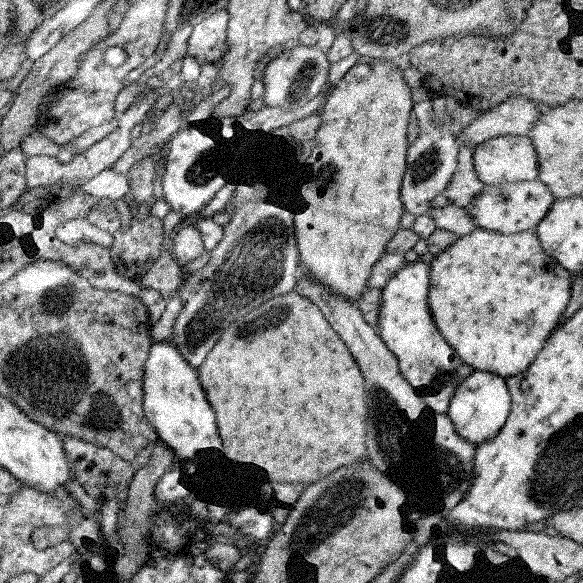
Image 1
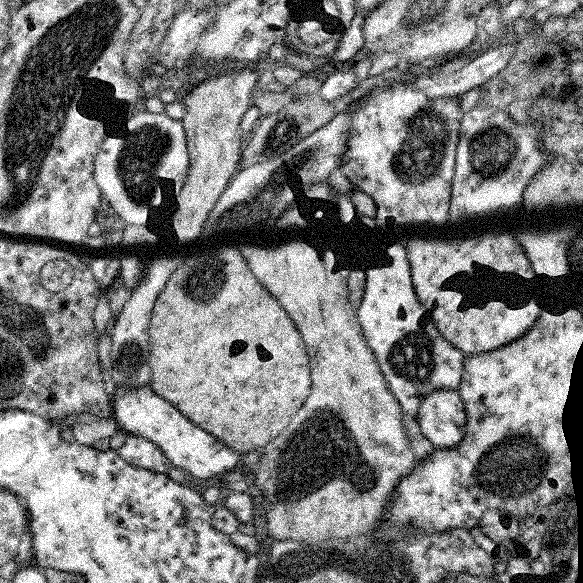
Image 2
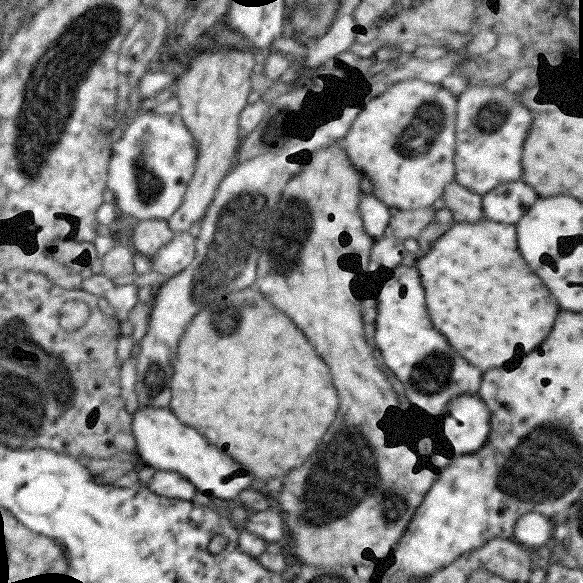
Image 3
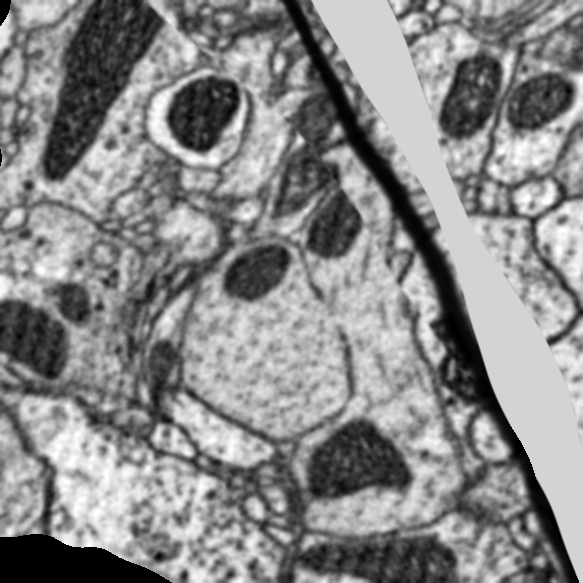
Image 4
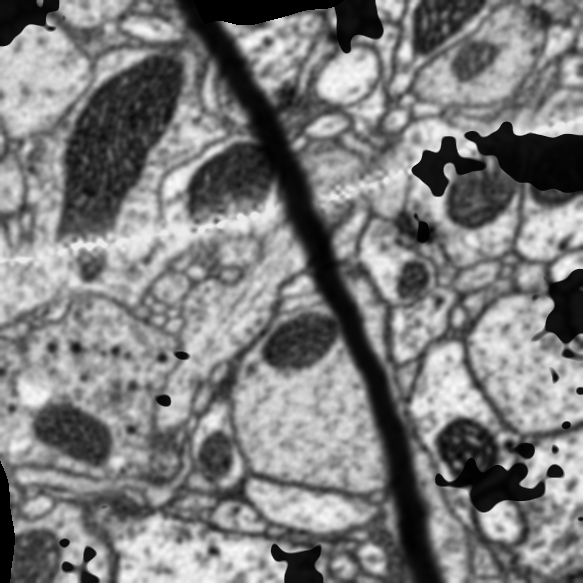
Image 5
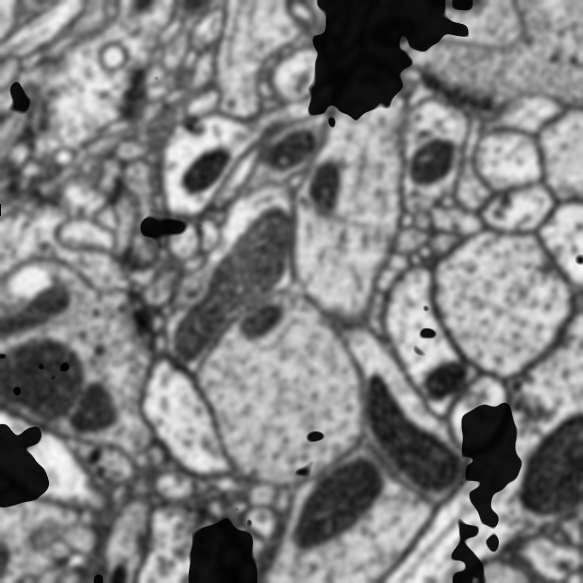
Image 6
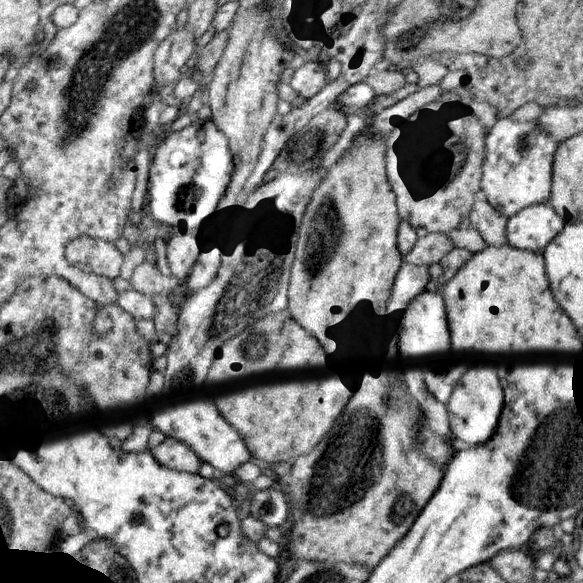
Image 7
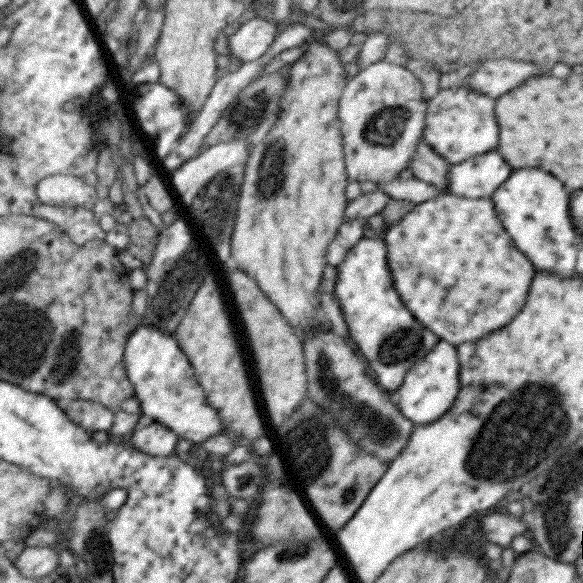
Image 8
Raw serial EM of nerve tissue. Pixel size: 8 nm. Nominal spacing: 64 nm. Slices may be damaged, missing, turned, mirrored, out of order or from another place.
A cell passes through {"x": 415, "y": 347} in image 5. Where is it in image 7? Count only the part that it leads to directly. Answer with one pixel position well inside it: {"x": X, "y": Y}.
{"x": 413, "y": 280}

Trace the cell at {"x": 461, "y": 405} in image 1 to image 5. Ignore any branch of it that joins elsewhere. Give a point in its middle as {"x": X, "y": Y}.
{"x": 500, "y": 515}

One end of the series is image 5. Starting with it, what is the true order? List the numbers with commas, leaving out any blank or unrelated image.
5, 4, 2, 3, 7, 8, 6, 1

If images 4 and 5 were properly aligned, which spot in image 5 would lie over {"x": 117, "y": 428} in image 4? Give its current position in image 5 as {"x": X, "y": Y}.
{"x": 175, "y": 513}

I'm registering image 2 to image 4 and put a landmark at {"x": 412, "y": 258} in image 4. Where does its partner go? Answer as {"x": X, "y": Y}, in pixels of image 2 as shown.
{"x": 370, "y": 276}

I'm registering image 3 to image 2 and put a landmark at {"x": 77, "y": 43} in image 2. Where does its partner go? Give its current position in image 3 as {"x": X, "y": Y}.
{"x": 75, "y": 55}

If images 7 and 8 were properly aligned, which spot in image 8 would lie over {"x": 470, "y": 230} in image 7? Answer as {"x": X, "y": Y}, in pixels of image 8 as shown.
{"x": 417, "y": 182}

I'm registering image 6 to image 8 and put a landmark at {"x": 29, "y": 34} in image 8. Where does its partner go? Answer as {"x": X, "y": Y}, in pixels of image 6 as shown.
{"x": 55, "y": 77}

